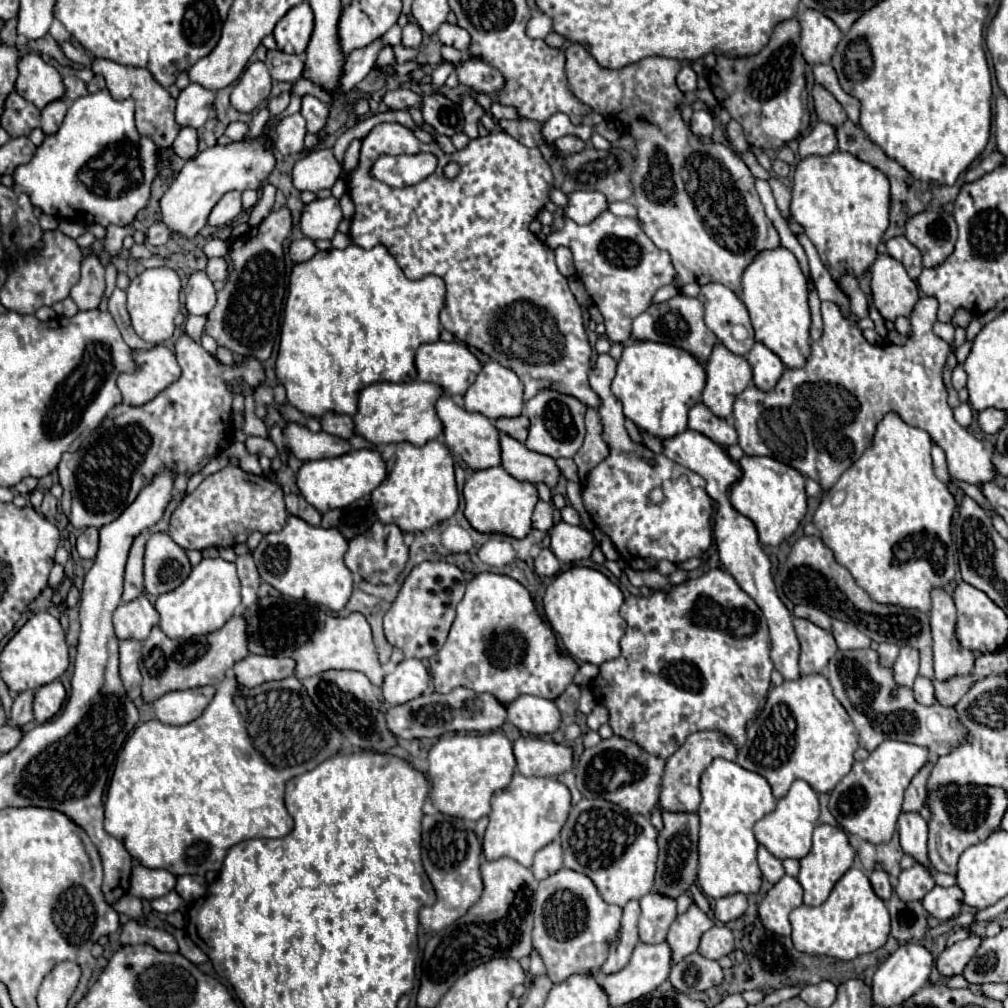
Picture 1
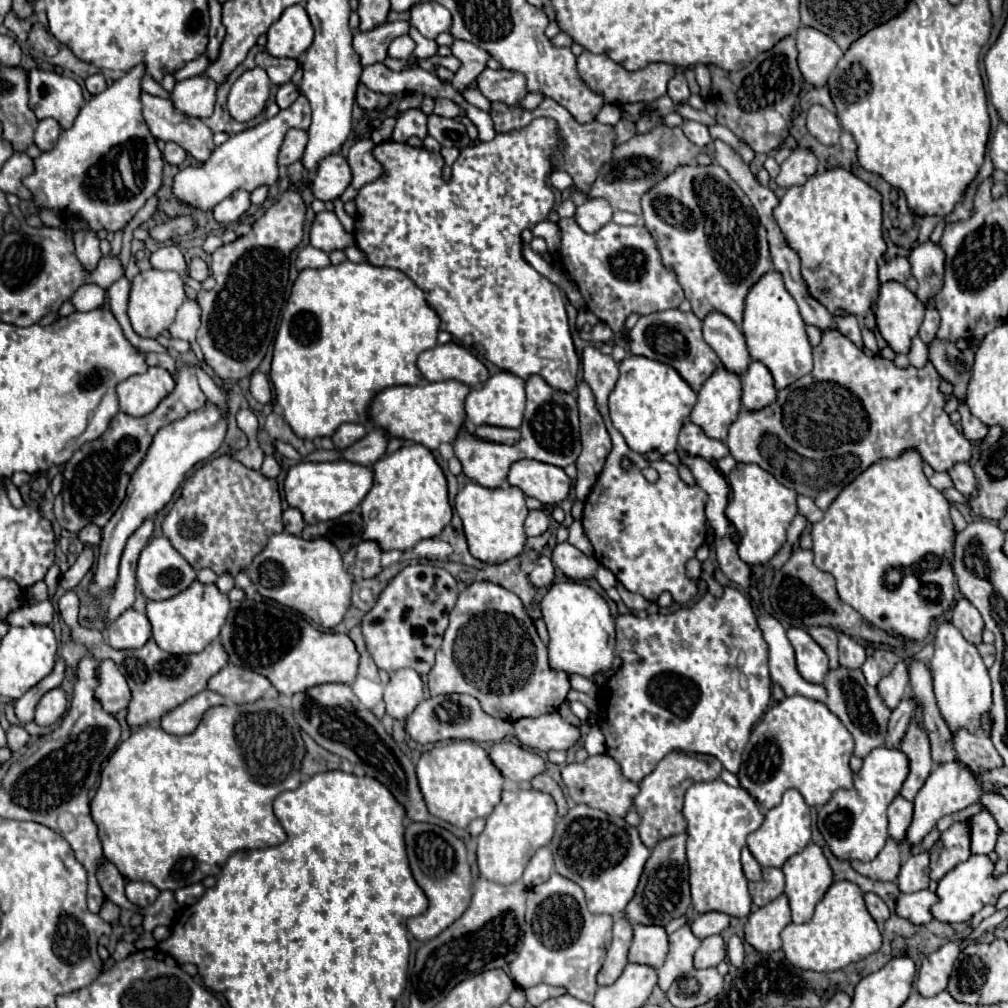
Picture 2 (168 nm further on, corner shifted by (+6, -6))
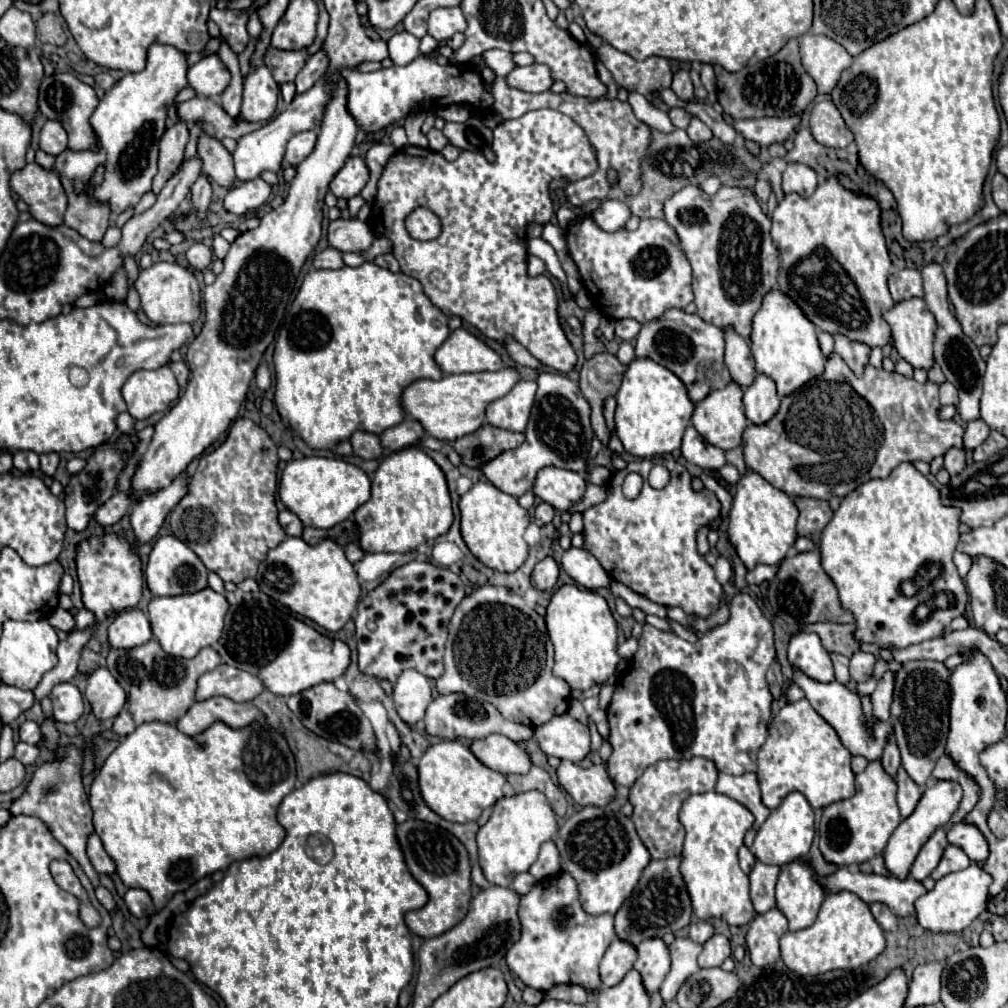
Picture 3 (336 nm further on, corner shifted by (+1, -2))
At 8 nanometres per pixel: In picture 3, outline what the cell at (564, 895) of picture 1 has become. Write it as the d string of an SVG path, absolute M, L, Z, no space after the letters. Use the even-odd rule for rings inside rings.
M561 872L549 880L541 880L533 890L521 896L519 904L521 938L509 948L505 960L529 988L547 992L555 984L577 984L585 990L599 990L599 962L615 940L613 916L591 916L579 904L577 882L569 872Z

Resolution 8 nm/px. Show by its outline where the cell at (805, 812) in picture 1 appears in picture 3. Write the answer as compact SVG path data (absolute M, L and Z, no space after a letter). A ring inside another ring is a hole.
M791 792L779 808L771 810L765 824L757 830L751 852L763 864L783 866L783 864L789 864L789 862L793 862L801 856L807 856L807 852L811 848L811 842L813 842L813 836L815 836L813 808L809 806L809 802L805 800L805 796L801 792Z

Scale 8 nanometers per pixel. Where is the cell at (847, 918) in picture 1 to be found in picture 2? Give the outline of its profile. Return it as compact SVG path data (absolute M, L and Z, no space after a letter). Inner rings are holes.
M834 882L824 898L818 902L814 918L804 924L788 924L782 934L782 950L786 960L802 970L814 972L832 972L848 966L850 962L858 962L880 950L882 934L872 920L870 912L864 904L862 890L850 882Z

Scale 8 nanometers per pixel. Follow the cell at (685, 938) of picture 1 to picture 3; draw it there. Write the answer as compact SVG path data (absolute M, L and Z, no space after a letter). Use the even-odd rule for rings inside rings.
M675 938L675 942L669 946L671 952L671 970L661 984L661 998L665 1002L675 1000L681 984L699 970L697 956L701 952L701 944L689 940L689 938Z

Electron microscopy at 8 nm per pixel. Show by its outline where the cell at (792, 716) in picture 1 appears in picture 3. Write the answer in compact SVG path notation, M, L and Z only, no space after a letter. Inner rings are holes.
M809 700L785 704L771 720L769 738L757 756L759 786L763 804L773 810L789 792L801 792L813 808L825 808L845 800L855 792L851 754L841 744L835 730L813 710Z

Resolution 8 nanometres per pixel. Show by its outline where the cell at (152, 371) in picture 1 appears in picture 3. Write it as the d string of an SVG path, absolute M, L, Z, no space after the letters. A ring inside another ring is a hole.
M161 366L157 370L137 370L129 376L129 380L123 386L123 398L127 402L127 410L135 420L147 420L157 412L165 412L179 396L177 380L169 366Z

